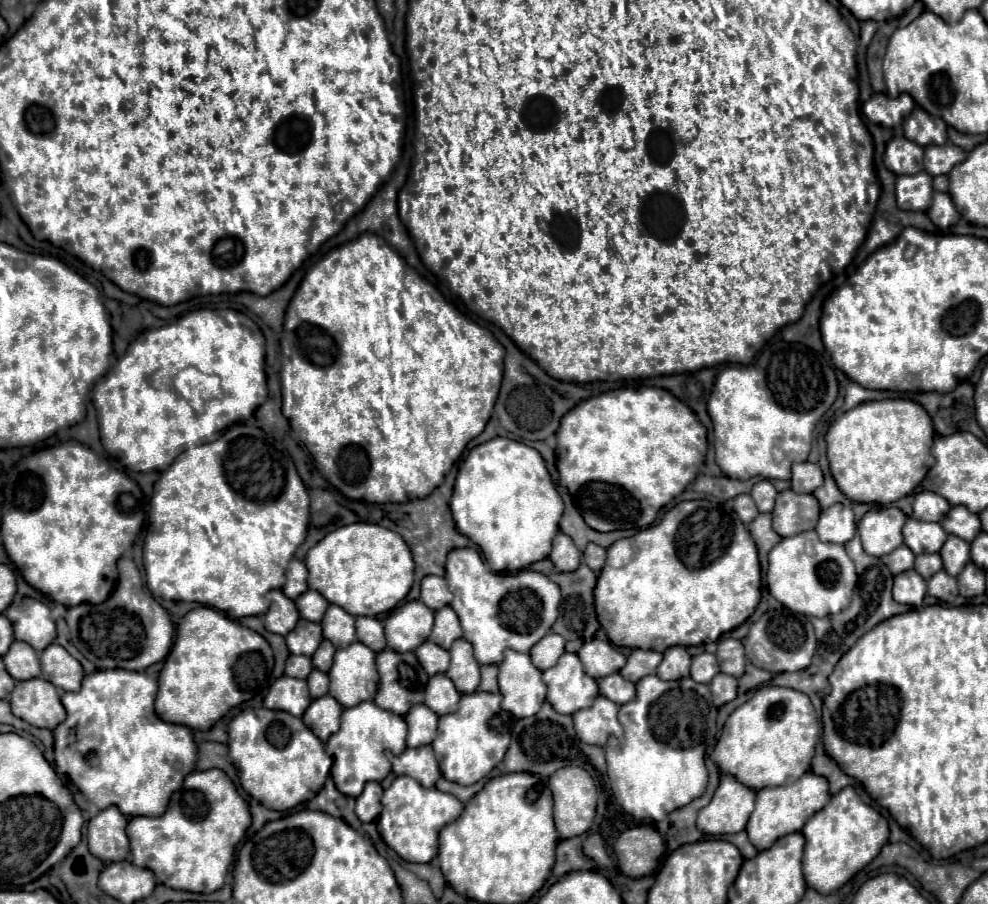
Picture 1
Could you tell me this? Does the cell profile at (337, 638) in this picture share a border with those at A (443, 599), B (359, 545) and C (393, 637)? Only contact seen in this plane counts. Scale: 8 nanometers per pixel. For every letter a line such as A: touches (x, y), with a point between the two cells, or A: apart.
A: apart
B: touches (343, 608)
C: apart

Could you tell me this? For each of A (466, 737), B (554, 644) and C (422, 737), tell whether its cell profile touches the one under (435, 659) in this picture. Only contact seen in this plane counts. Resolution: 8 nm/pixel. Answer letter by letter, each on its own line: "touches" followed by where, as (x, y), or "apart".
A: apart
B: apart
C: apart

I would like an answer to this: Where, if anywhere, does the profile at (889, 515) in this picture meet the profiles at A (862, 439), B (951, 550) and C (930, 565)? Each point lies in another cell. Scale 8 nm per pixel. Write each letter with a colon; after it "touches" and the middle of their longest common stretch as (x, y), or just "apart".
A: touches (885, 505)
B: apart
C: apart

